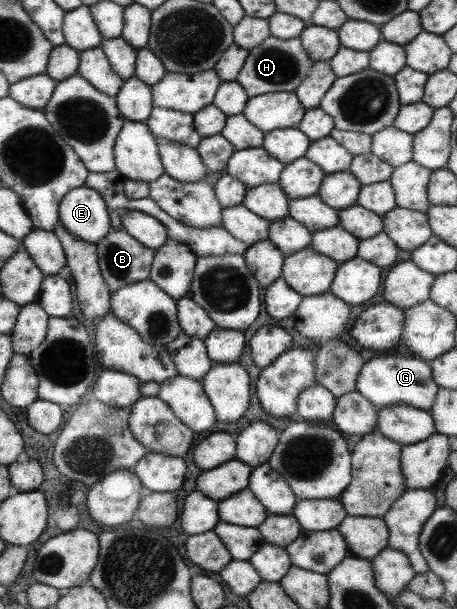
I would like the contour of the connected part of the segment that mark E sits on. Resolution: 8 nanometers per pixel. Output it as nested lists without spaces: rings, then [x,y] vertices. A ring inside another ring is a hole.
[[[84,185],[66,192],[57,211],[59,222],[70,235],[93,246],[112,230],[109,213],[101,195]]]

